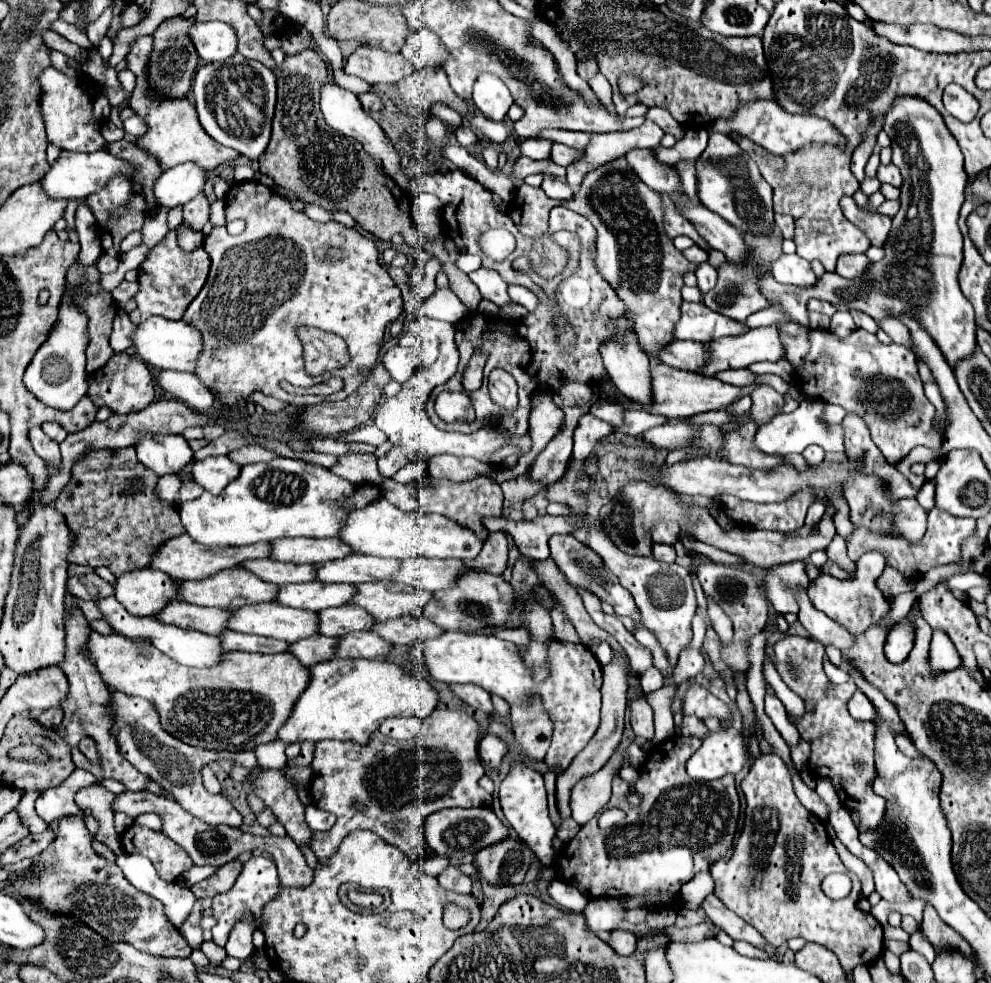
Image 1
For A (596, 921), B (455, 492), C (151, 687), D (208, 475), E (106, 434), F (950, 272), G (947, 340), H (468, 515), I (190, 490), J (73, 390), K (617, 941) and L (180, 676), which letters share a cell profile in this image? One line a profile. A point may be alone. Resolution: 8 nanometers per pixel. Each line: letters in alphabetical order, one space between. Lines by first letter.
A
B H
C L
D
E
F G
I
J
K

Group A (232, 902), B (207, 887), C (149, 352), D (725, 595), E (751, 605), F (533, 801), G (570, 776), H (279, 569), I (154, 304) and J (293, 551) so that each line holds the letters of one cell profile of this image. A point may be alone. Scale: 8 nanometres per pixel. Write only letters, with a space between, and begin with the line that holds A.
A
B
C
D E
F
G
H
I
J

